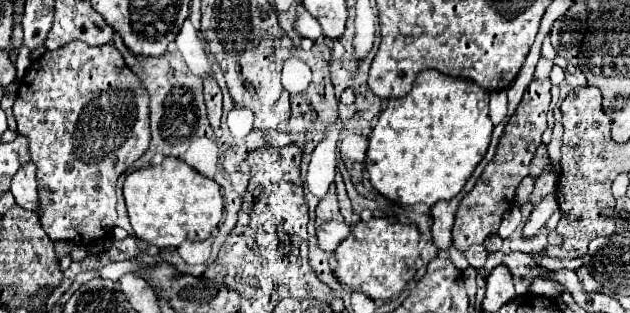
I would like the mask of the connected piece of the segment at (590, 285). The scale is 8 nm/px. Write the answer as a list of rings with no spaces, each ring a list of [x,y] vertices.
[[[579,267],[579,271],[577,271],[577,273],[579,273],[579,281],[581,281],[581,285],[583,285],[583,289],[585,289],[587,293],[599,291],[599,287],[601,287],[601,285],[599,285],[599,283],[597,283],[589,273],[587,273],[587,269],[585,269],[585,267]]]

